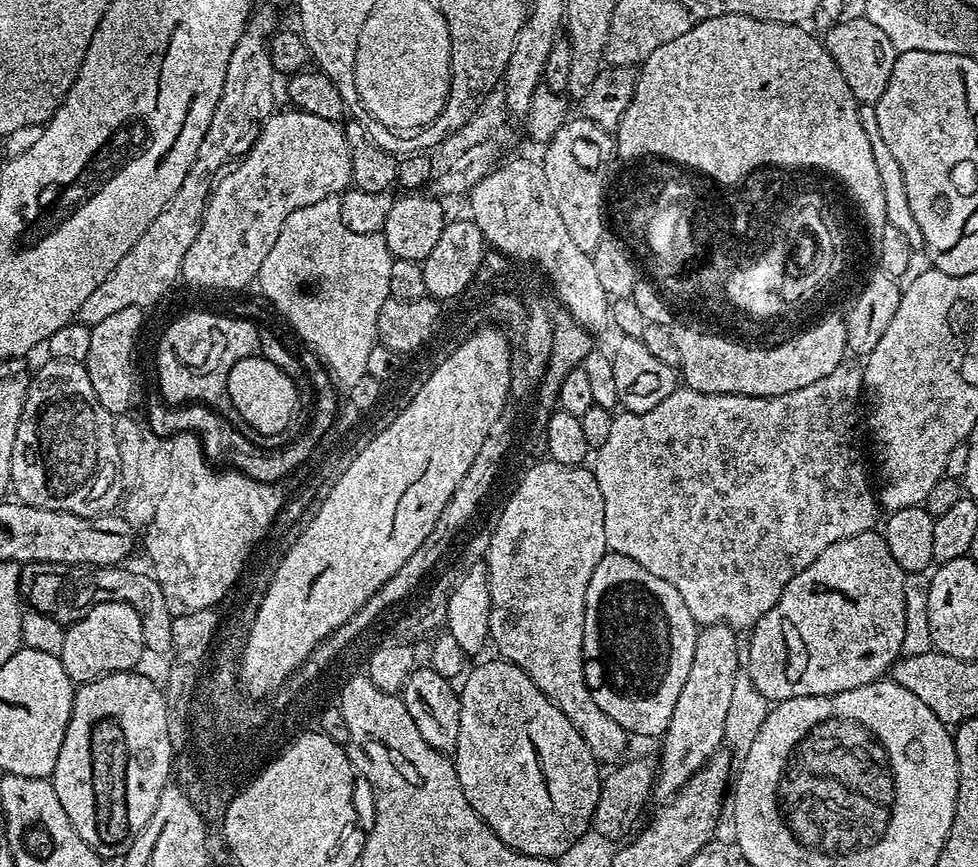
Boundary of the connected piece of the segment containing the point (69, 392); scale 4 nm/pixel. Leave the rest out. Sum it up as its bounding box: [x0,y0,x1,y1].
[11,359,121,516]

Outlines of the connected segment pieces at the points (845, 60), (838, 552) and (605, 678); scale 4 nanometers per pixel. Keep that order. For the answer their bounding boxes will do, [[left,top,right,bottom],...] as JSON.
[[822,16,898,105],[746,531,906,702],[584,550,697,737]]

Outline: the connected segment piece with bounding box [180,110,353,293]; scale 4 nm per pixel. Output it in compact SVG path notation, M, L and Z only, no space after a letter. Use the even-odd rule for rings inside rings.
M273 111L261 126L248 155L217 179L204 207L198 238L194 238L182 262L180 274L183 283L193 284L197 290L203 290L207 285L219 285L225 292L233 293L246 287L251 280L253 283L259 277L262 262L266 254L270 254L270 246L274 246L288 215L302 206L322 202L322 198L340 193L353 183L351 146L344 137L343 127L337 121L318 118L318 114L287 111Z

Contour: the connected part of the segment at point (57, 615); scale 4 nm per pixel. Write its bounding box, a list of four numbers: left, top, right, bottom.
[20,562,130,625]

